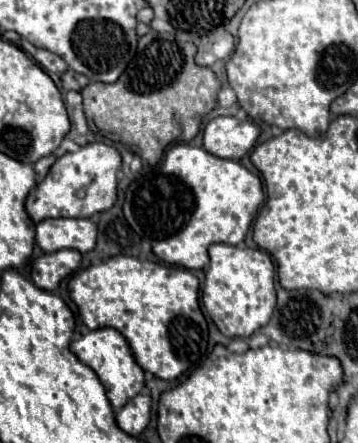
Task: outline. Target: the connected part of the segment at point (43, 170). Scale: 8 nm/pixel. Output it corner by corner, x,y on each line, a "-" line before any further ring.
51,154
51,156
45,156
45,158
41,158
39,162
35,162
35,166
33,166
33,168
35,168
37,176
39,176
39,178
45,178
45,174
49,172
49,168
53,166
53,162
55,162
55,160
57,160
57,158

